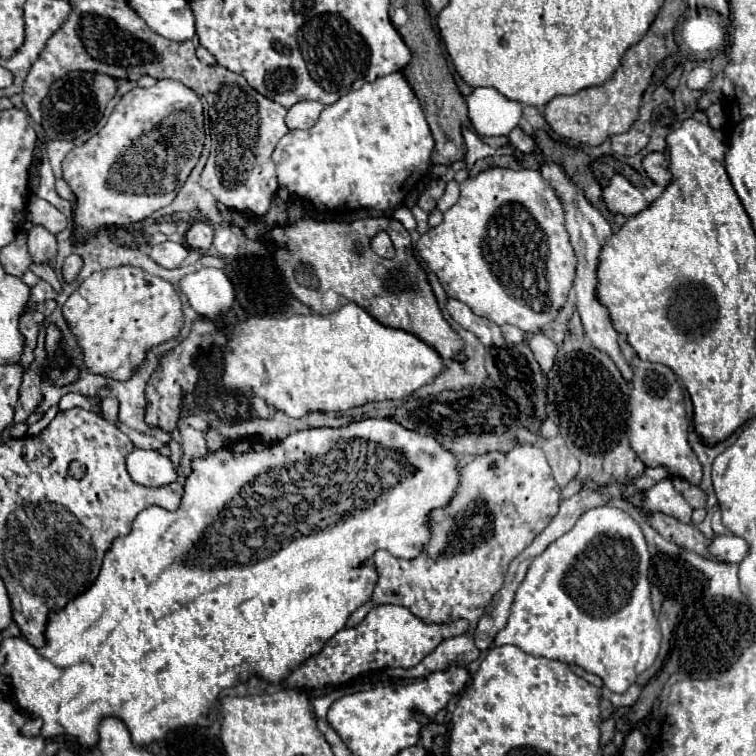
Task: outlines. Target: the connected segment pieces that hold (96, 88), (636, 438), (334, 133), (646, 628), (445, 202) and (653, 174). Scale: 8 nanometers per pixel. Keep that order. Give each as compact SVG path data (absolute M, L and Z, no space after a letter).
M89 71L67 73L63 79L59 79L51 85L47 97L41 103L45 133L51 139L73 141L75 137L83 135L85 131L91 131L103 117L103 111L105 111L107 103L115 97L115 93L117 93L117 83L109 75L89 73Z
M619 335L619 345L623 347L623 355L635 373L631 385L628 420L628 435L633 451L647 467L665 467L671 479L679 477L689 481L691 485L699 485L703 471L701 463L697 461L689 445L689 421L685 413L685 397L683 389L677 383L675 373L661 363L641 361L631 349L631 345L625 341L625 335Z
M401 71L365 83L357 91L349 91L333 105L321 111L319 121L311 129L295 129L279 139L271 159L277 167L279 187L311 201L317 209L379 209L387 211L401 205L415 185L415 174L427 173L429 157L435 147L431 129L425 121L421 105Z
M609 505L587 509L571 531L553 541L529 565L525 579L515 591L509 621L505 629L497 633L495 645L515 645L535 657L575 663L585 671L599 675L607 689L625 693L627 687L653 665L661 643L659 621L649 597L649 567L649 547L637 521L625 511Z
M451 181L449 185L447 185L447 189L445 189L445 193L443 193L443 197L439 199L439 203L437 203L437 209L441 209L441 211L447 211L449 207L453 207L455 203L457 203L457 199L459 199L459 183L457 181Z
M651 153L651 155L647 155L647 157L643 159L643 169L647 171L647 175L649 175L661 189L665 189L665 187L671 183L671 179L673 179L673 175L671 175L669 169L667 169L667 161L665 161L665 155L663 155L663 153Z

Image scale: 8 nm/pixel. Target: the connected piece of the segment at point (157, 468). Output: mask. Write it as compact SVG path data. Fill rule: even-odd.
M135 449L127 457L127 471L131 479L143 487L163 487L177 481L177 471L169 457L159 451Z

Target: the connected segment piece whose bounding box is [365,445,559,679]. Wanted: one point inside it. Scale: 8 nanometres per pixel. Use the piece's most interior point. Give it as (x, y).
(504, 499)

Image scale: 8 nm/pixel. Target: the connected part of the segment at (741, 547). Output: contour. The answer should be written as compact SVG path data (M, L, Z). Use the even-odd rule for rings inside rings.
M715 535L709 543L709 555L719 563L741 563L747 555L747 543L735 535Z

